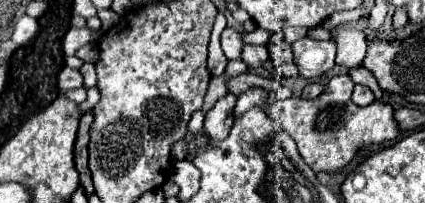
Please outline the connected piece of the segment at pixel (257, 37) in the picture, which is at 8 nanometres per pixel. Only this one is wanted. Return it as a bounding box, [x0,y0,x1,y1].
[242,28,270,45]

